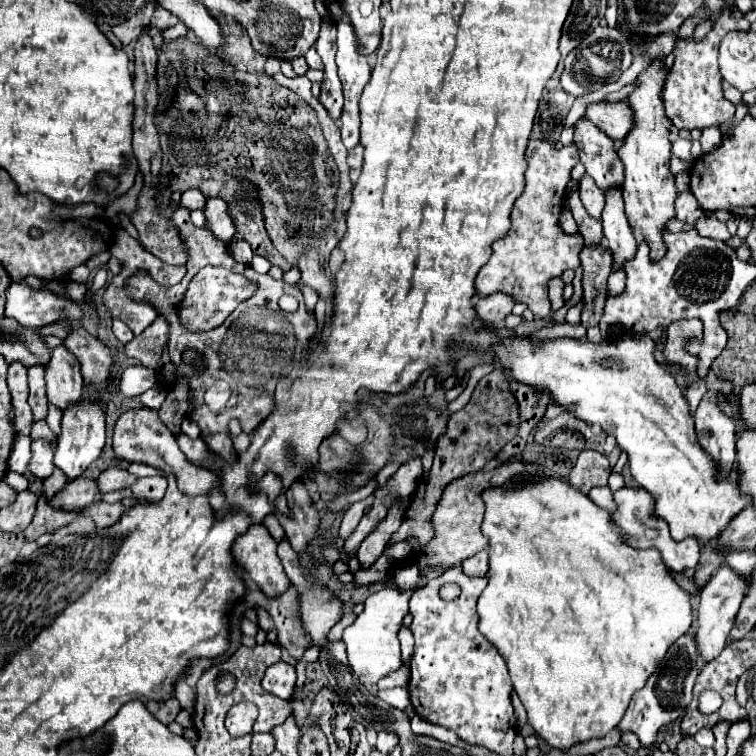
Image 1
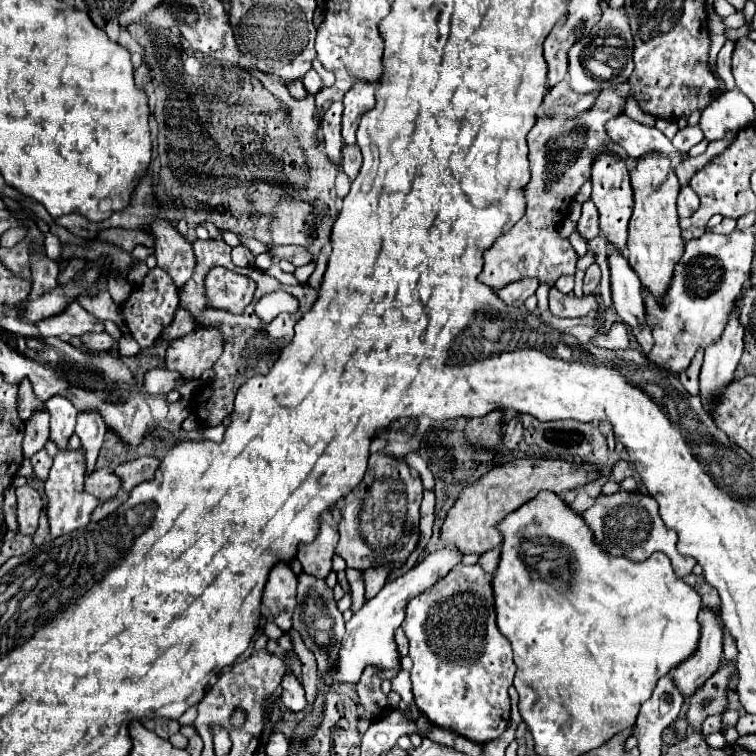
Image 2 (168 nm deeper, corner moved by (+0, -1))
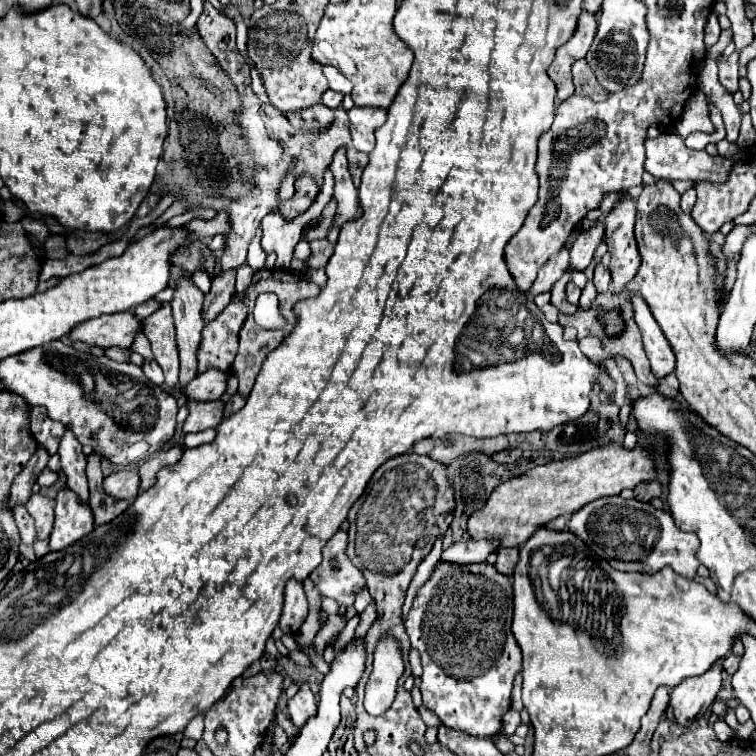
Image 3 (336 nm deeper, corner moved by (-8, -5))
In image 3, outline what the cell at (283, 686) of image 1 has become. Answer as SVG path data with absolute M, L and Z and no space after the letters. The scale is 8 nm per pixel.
M306 684L300 686L298 694L288 700L288 714L296 728L302 728L306 720L316 714L316 698Z

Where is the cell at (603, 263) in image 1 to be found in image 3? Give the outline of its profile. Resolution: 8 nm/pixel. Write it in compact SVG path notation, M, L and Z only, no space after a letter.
M598 264L596 270L594 270L594 284L596 284L596 290L598 292L606 292L608 286L610 286L610 272L604 264Z

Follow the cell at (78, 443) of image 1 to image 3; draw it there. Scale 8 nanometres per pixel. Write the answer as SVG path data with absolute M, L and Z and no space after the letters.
M68 488L60 490L56 496L54 530L48 542L50 550L52 552L64 550L66 546L78 542L92 530L94 530L94 520L90 506L80 502L80 498L76 498L76 494L70 492Z

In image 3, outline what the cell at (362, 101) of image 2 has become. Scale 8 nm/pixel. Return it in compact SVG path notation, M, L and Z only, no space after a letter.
M358 108L348 110L352 146L360 152L370 154L374 148L374 130L386 122L386 110L382 108Z

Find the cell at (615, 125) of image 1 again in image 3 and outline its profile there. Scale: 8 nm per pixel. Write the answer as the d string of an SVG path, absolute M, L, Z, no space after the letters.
M660 134L658 138L648 138L646 140L646 172L650 172L656 178L662 180L690 180L694 184L700 182L710 182L710 184L718 184L718 182L726 182L732 166L736 162L748 162L752 158L752 152L746 148L740 148L734 156L724 158L724 156L710 156L706 150L698 152L698 150L690 150L686 148L684 140L678 134Z

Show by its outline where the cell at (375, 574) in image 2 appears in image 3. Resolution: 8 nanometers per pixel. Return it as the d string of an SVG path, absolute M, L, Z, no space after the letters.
M374 602L360 614L360 624L358 624L358 628L356 628L356 636L354 638L362 638L366 632L368 632L368 628L372 626L372 622L376 620L376 606L374 606Z

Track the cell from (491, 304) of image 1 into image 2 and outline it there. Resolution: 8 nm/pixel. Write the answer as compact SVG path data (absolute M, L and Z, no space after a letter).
M524 278L524 280L518 280L518 282L514 282L514 284L508 284L508 286L500 288L500 290L498 290L498 296L500 296L502 302L506 302L508 306L518 308L518 306L524 304L524 300L526 300L528 296L532 296L532 294L536 292L536 288L538 288L538 280L536 280L536 278Z

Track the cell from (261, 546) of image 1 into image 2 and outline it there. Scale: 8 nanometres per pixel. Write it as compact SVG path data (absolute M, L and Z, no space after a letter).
M276 562L264 586L262 604L270 610L274 624L288 632L292 628L292 614L296 606L296 574L286 562Z

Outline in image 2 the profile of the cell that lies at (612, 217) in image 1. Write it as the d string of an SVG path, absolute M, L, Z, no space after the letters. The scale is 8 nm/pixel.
M608 244L612 254L608 256L610 264L610 284L612 284L612 302L618 312L618 316L630 326L630 332L634 338L642 344L642 352L648 354L654 340L648 330L646 314L644 314L644 302L642 302L642 284L638 274L630 270L630 264L626 262L624 254L620 250L614 250L614 246Z

